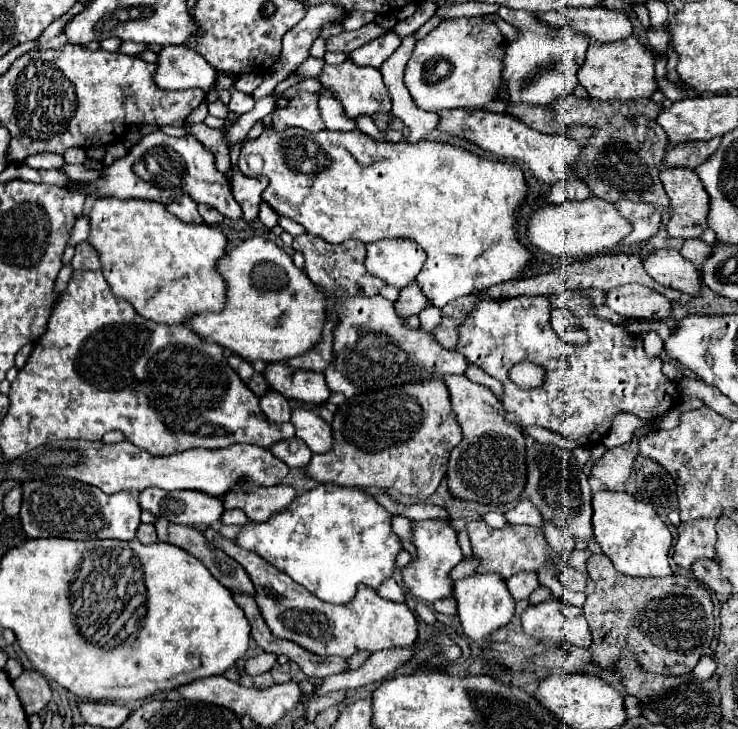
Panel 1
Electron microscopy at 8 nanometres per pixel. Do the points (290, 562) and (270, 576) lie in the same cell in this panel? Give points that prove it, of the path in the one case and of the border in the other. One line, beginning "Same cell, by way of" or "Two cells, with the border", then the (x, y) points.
Two cells, with the border (237, 542), (244, 549), (257, 553), (268, 563), (276, 567), (276, 569), (283, 571), (298, 585), (312, 593), (312, 595), (328, 602)

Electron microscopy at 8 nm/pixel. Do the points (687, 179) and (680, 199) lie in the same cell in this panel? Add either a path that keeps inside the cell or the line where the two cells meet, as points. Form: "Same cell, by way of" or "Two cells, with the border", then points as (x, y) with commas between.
Same cell, by way of (684, 189)

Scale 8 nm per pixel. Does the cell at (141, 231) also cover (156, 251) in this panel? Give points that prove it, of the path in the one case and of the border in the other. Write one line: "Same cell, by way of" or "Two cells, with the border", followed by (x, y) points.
Same cell, by way of (145, 251)

